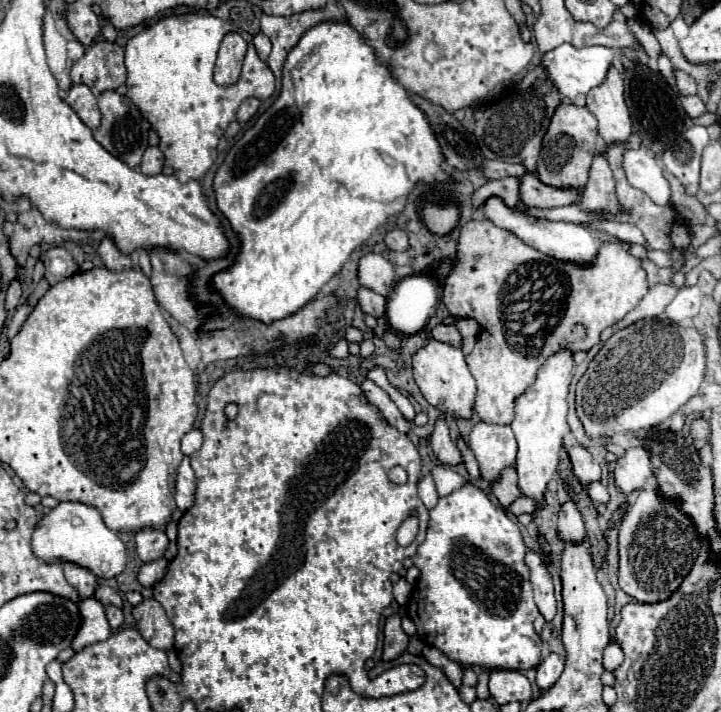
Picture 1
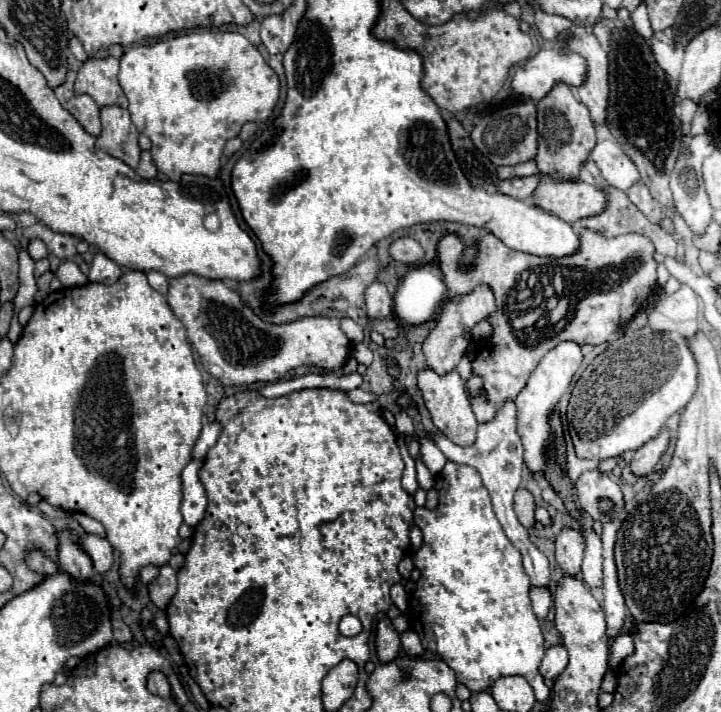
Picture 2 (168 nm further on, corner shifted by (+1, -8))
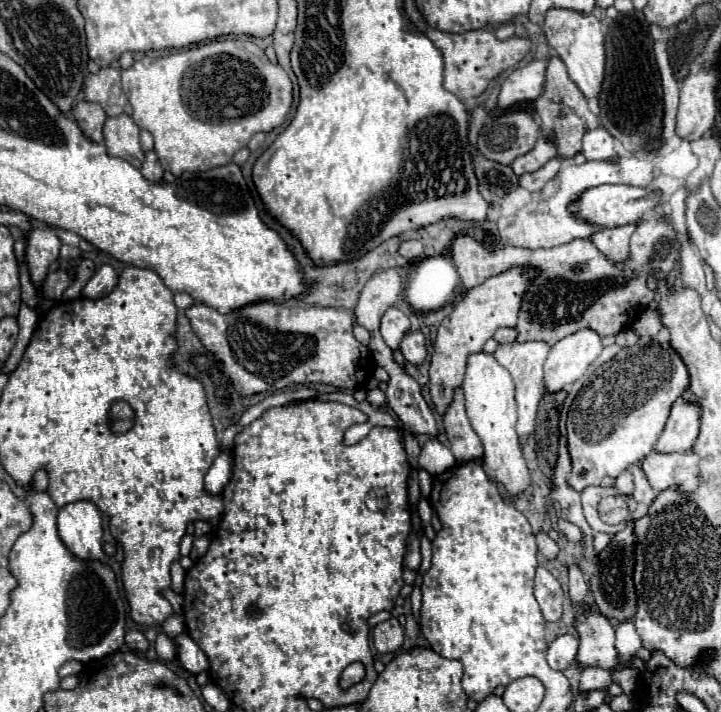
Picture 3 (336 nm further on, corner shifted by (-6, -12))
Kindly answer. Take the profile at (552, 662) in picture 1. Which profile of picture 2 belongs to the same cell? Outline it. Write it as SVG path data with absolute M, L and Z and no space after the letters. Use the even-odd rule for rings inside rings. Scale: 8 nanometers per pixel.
M552 646L546 650L546 656L540 664L540 674L544 676L546 682L554 680L558 674L562 674L562 670L568 664L568 654L564 646Z

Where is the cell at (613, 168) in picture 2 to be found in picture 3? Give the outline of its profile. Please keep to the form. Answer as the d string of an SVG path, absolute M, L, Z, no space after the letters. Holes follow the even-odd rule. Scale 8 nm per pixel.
M597 126L595 130L587 130L583 136L583 154L587 160L611 160L617 156L613 150L613 136Z

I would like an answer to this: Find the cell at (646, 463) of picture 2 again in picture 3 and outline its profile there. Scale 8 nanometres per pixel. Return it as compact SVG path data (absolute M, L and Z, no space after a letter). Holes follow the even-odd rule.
M683 398L675 400L671 406L671 414L667 418L667 426L659 436L655 450L659 452L683 452L693 446L699 434L699 404L691 404Z

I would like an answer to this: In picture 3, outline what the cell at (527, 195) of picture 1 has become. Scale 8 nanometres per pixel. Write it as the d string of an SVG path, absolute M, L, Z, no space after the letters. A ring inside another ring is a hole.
M597 186L597 188L583 192L579 200L571 202L571 212L593 224L615 228L615 226L623 226L629 222L639 222L647 212L655 210L659 202L661 202L659 190L637 188L637 186Z

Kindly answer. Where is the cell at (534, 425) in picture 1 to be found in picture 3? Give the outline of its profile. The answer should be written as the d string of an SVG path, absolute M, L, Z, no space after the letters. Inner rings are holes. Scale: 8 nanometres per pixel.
M579 330L571 336L565 336L555 346L545 362L545 390L557 392L571 386L577 378L581 378L587 366L601 354L603 344L601 336L595 330Z

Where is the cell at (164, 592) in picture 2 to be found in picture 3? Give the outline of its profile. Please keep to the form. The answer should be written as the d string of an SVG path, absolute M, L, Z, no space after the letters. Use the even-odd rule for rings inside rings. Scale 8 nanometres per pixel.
M179 562L171 564L171 590L181 594L183 592L183 580L185 580L185 570L181 568Z

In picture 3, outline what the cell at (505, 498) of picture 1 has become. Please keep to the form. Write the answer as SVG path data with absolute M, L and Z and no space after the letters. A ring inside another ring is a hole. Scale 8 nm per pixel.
M539 532L539 534L537 534L537 546L539 546L539 552L541 552L547 560L555 560L557 554L559 554L559 546L557 546L545 532Z

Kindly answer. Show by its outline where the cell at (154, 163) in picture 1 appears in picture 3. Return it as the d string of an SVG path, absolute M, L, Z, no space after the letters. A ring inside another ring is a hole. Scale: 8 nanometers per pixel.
M147 152L145 154L145 162L143 162L143 168L141 168L143 176L151 182L159 182L163 178L163 168L155 156L155 152Z

